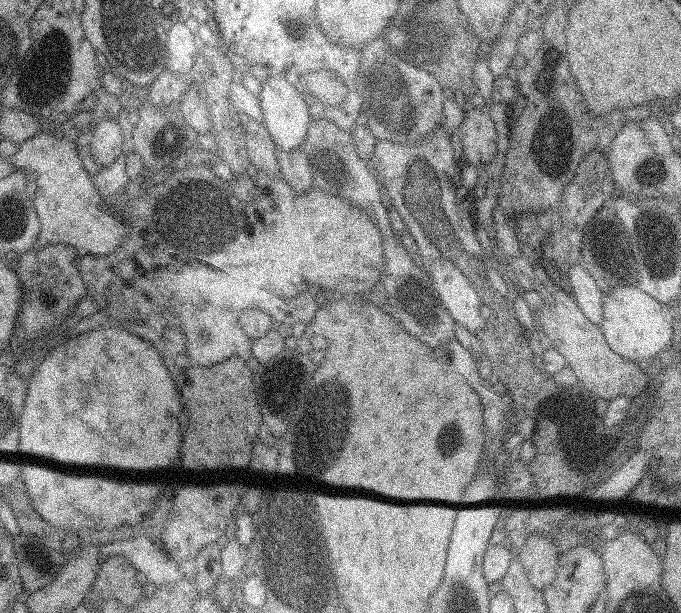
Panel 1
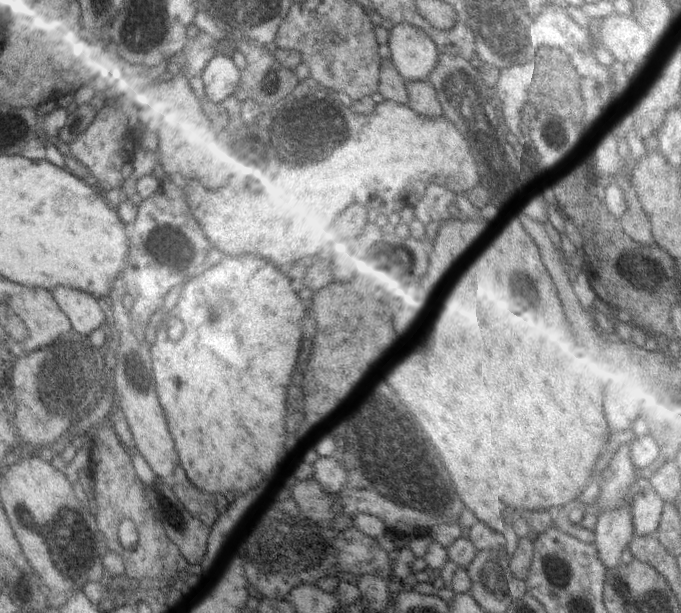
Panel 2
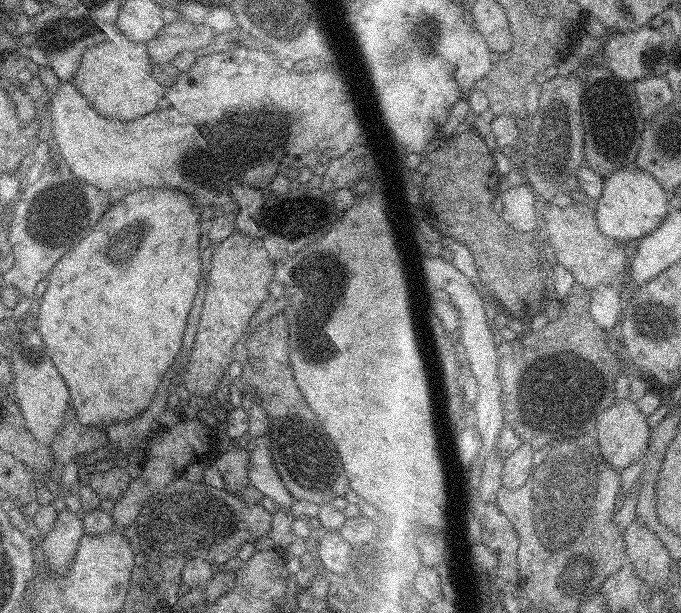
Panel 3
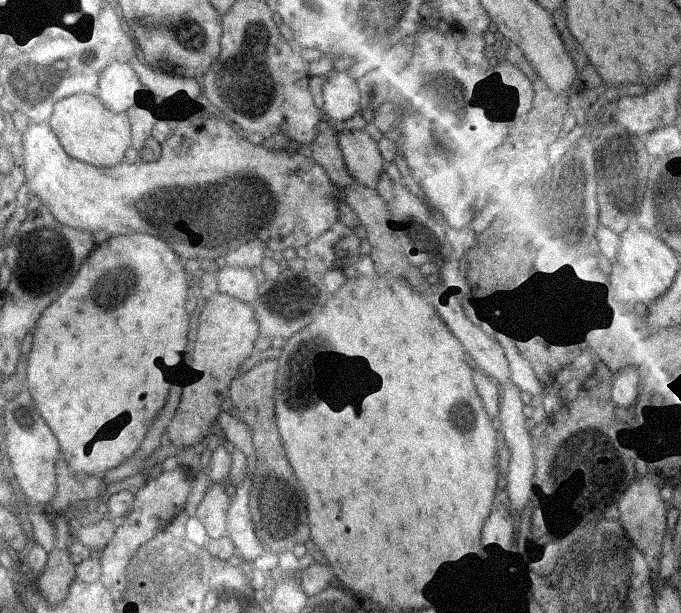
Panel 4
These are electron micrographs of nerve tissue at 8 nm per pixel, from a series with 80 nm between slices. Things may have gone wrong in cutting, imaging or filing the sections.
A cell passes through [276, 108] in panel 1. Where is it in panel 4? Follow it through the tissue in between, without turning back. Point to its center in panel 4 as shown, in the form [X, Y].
[339, 94]

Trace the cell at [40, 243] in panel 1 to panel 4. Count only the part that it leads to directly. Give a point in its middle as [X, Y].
[88, 132]

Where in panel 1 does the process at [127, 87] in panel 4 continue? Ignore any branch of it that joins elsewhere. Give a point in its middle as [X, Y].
[107, 143]

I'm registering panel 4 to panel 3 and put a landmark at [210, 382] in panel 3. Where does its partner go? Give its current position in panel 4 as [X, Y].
[199, 428]

